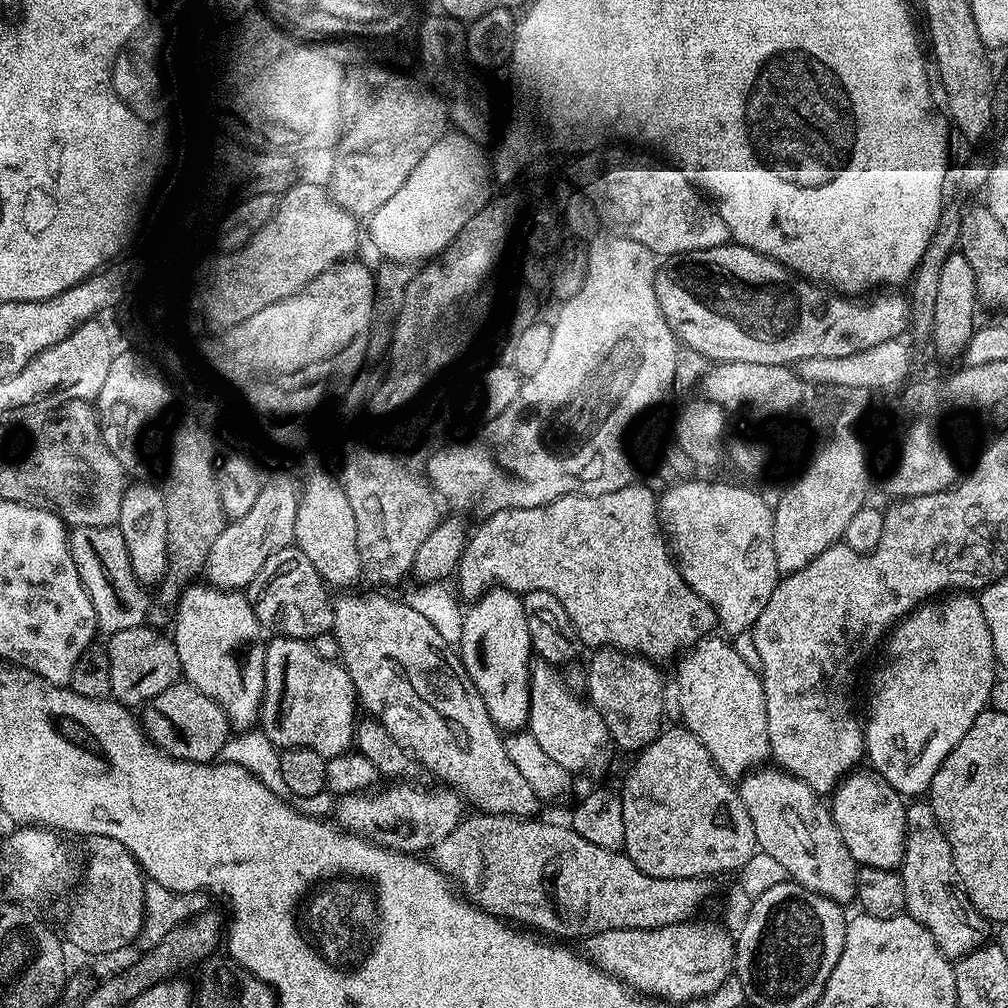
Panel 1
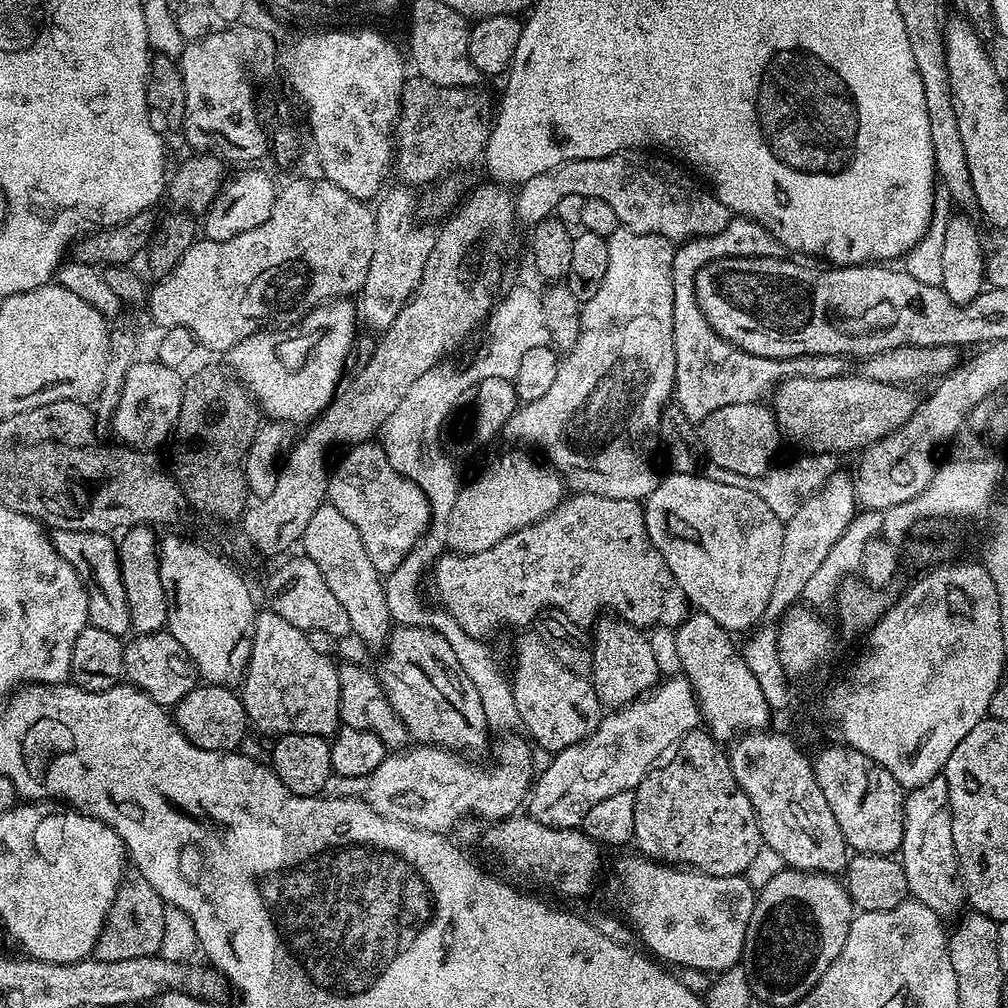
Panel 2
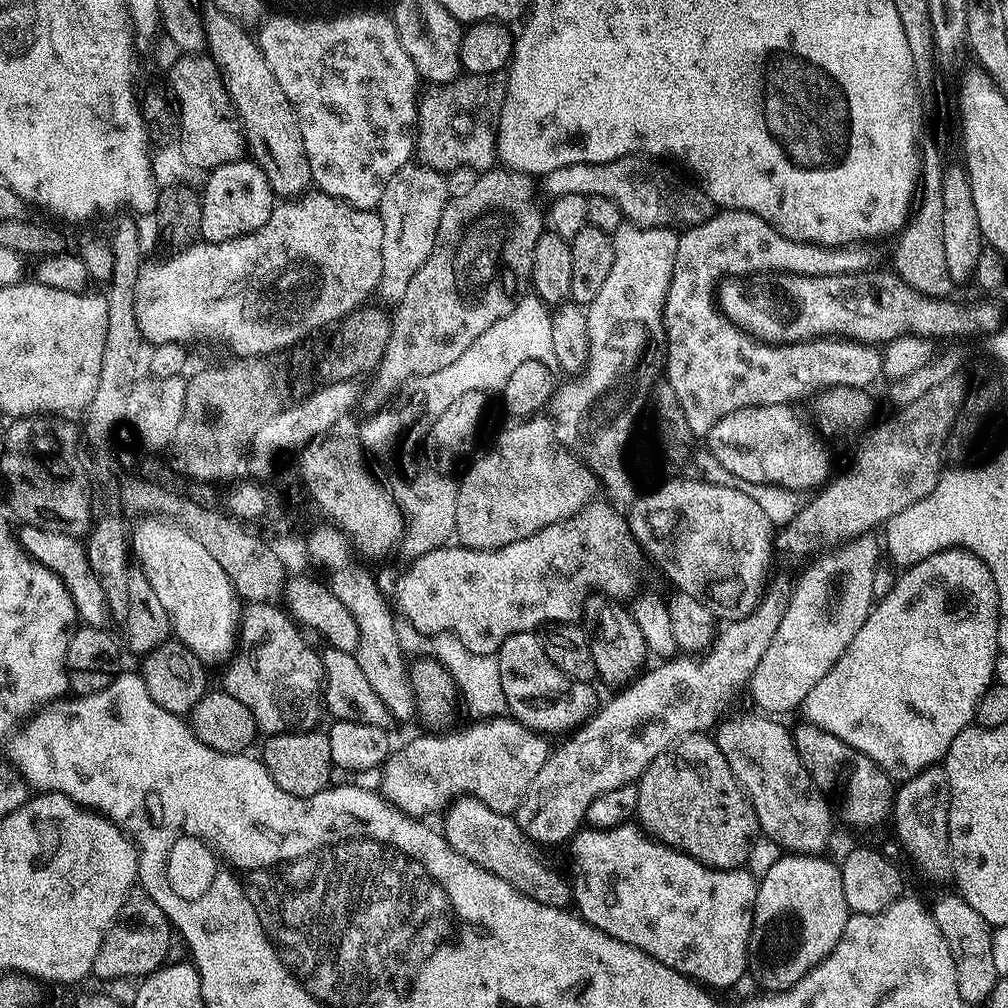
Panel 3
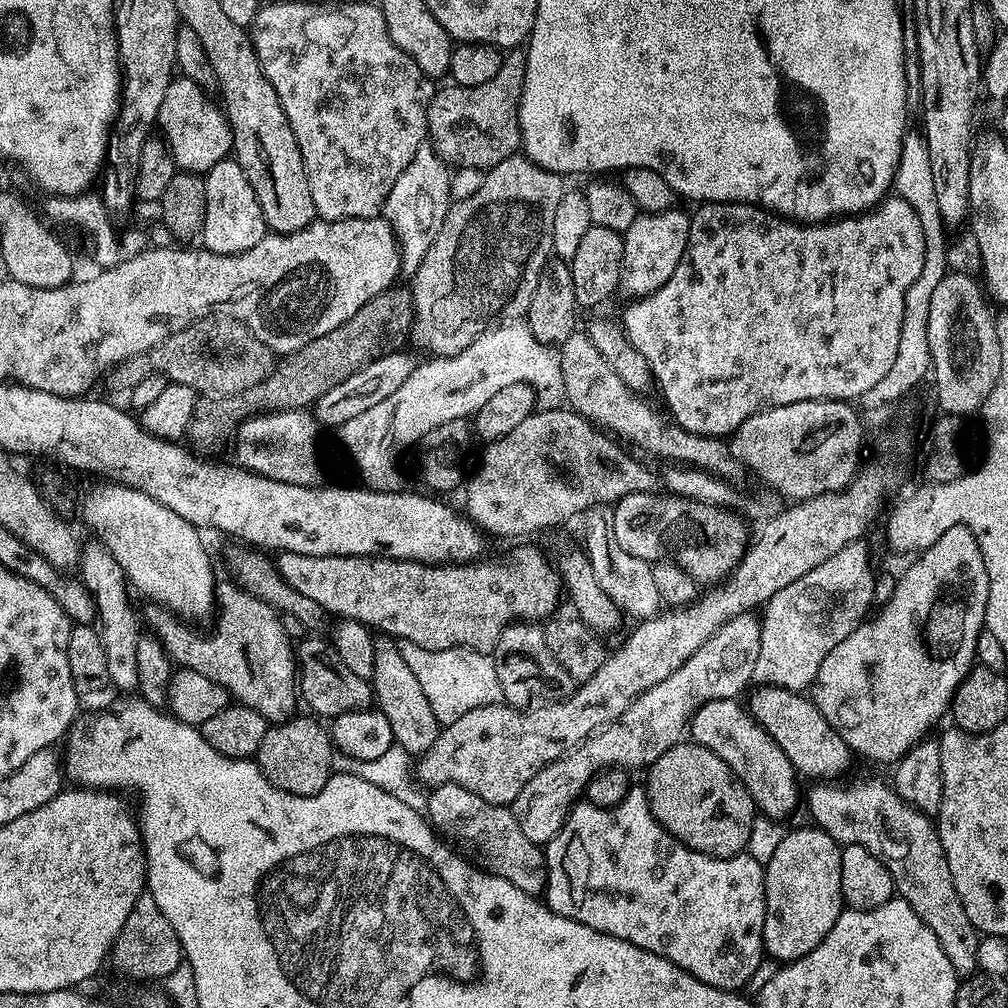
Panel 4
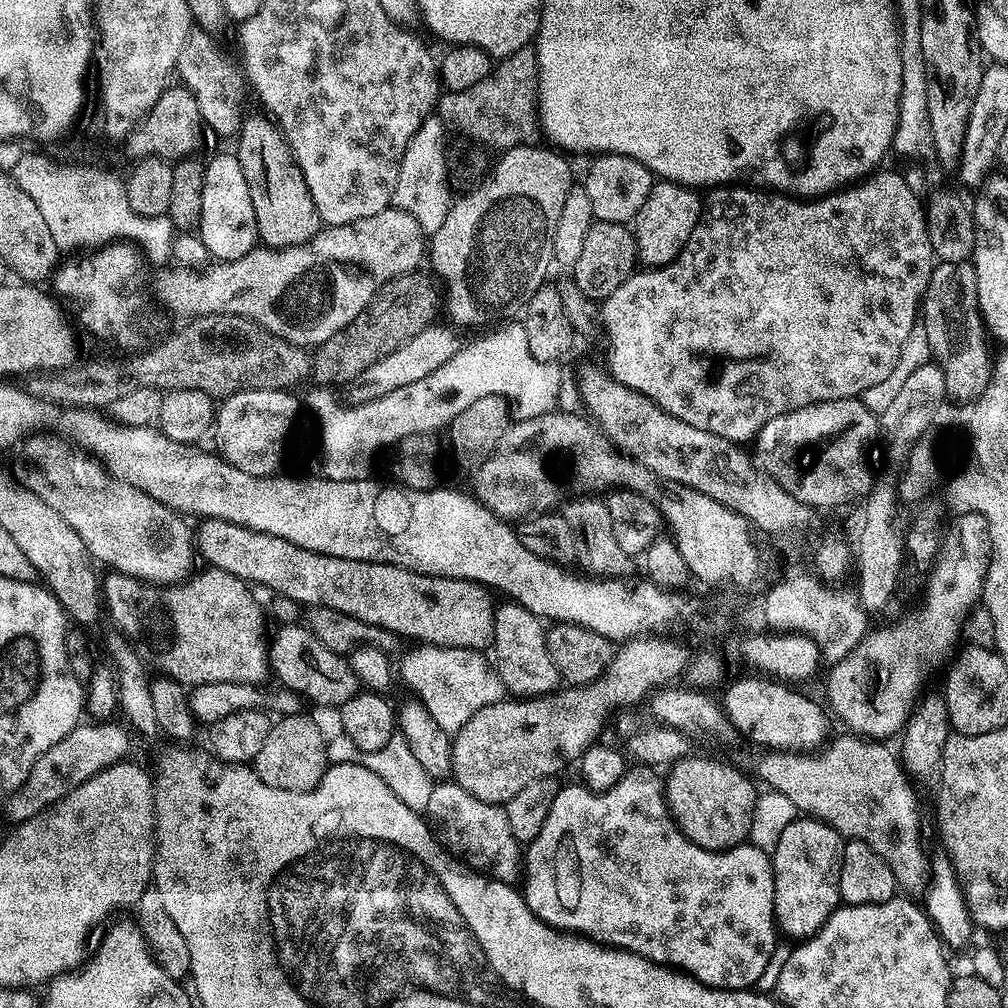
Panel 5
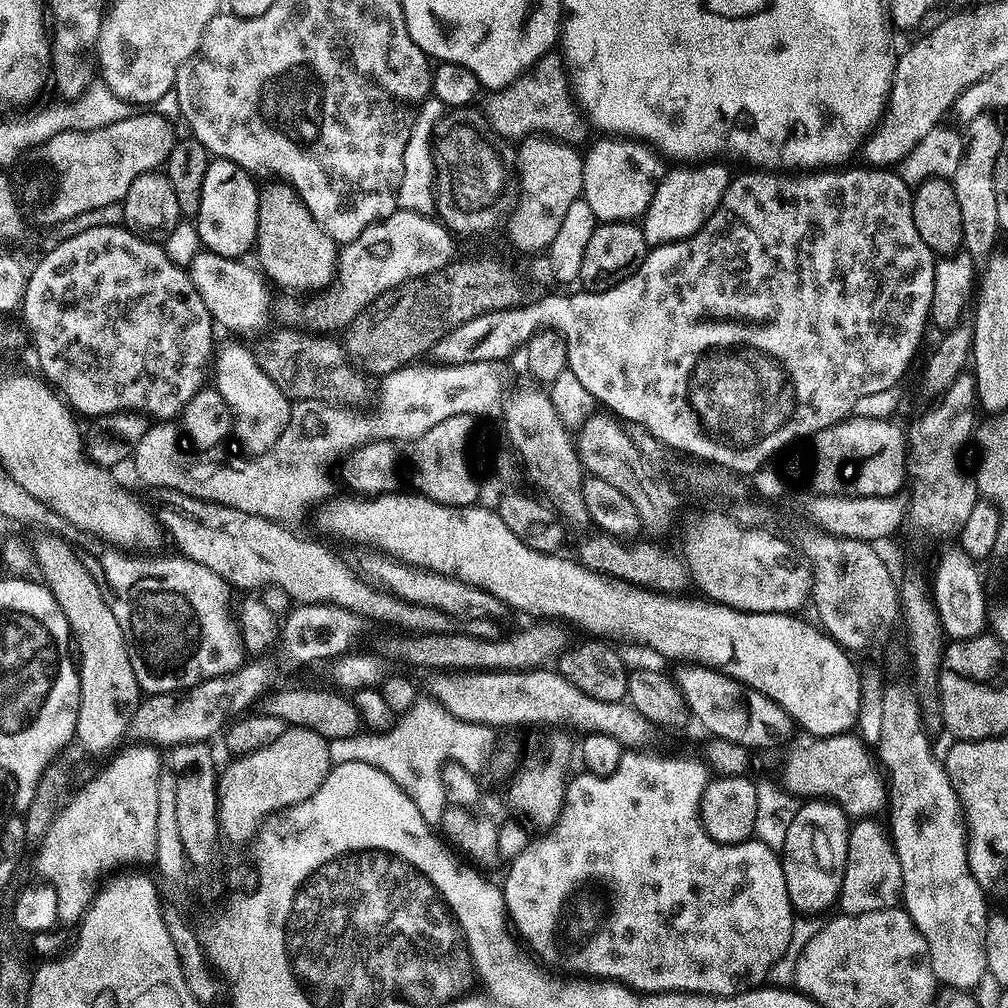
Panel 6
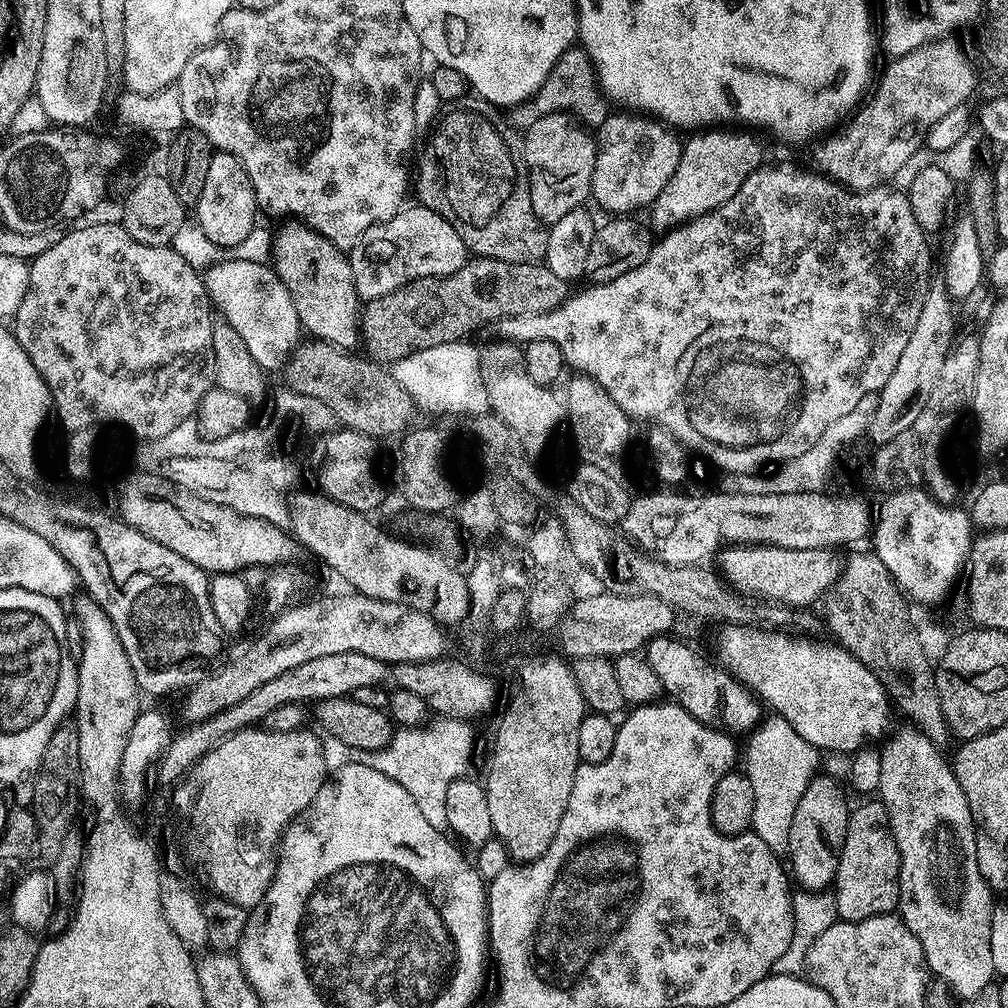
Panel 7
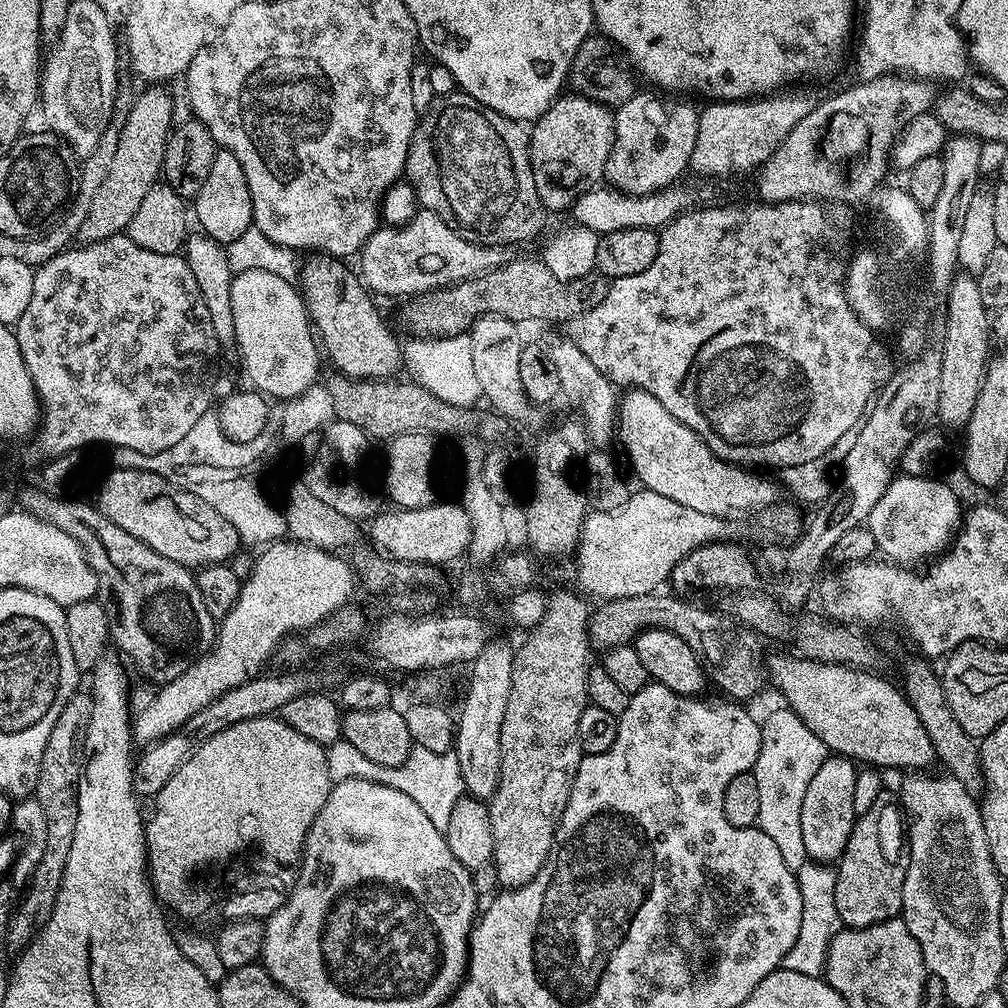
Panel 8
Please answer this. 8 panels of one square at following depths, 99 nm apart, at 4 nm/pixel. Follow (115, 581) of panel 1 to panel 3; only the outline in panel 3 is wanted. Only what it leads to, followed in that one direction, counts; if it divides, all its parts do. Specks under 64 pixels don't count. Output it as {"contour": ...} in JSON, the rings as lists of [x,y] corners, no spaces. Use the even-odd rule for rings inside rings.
{"contour":[[[21,523],[18,528],[20,545],[29,556],[42,566],[46,566],[66,586],[76,608],[76,615],[89,628],[104,628],[109,623],[110,615],[107,600],[104,597],[102,583],[91,569],[87,560],[87,550],[77,537],[62,534],[54,527],[39,528],[33,524]]]}

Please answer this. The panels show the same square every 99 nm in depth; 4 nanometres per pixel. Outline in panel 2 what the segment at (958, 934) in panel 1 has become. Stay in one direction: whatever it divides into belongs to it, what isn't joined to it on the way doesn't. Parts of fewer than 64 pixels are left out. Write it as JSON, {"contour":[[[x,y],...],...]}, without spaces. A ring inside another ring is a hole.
{"contour":[[[943,775],[911,789],[905,795],[904,829],[898,859],[906,874],[911,899],[922,902],[922,906],[930,906],[930,910],[942,918],[955,917],[965,907],[964,881],[960,878],[960,863],[956,861],[948,787]]]}

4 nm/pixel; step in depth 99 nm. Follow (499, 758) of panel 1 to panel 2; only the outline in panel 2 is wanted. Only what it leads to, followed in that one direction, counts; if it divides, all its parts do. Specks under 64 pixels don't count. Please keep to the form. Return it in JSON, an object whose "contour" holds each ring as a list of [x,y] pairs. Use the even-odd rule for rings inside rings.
{"contour":[[[424,627],[391,629],[383,649],[384,665],[378,669],[380,688],[417,745],[446,748],[457,754],[480,752],[484,747],[485,751],[490,729],[478,690],[458,662],[454,644]]]}

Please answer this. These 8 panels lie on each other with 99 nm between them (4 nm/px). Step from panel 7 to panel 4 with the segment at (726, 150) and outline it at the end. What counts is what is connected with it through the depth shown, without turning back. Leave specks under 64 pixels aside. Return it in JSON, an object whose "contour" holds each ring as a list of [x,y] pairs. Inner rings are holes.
{"contour":[[[676,206],[660,211],[649,211],[638,214],[634,222],[622,233],[624,240],[624,262],[620,265],[618,277],[619,291],[624,291],[628,298],[647,296],[674,274],[674,266],[678,264],[684,253],[688,240],[689,213],[679,212]]]}

